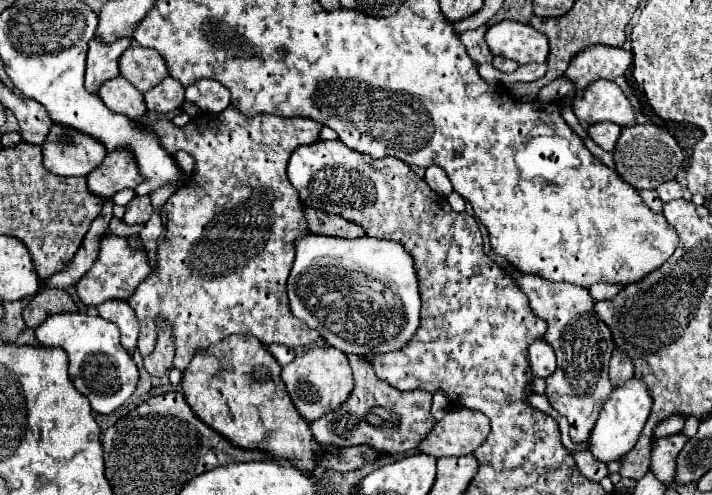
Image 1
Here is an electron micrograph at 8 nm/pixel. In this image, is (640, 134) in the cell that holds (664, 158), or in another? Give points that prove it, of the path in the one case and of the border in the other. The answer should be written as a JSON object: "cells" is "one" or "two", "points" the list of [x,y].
{"cells":"one","points":[[651,144]]}

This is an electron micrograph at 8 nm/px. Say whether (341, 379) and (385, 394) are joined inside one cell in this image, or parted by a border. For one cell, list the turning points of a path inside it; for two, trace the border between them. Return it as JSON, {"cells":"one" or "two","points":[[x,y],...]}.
{"cells":"two","points":[[310,424],[327,415],[329,411],[334,411],[337,407],[340,407],[347,401],[351,391],[353,391],[354,377],[349,365],[348,356]]}

